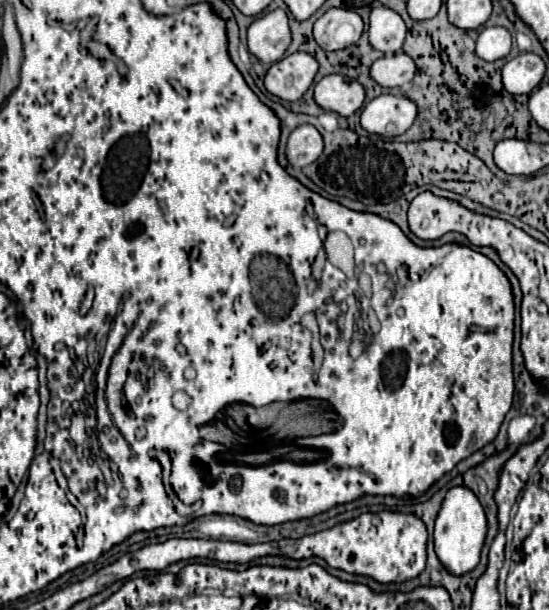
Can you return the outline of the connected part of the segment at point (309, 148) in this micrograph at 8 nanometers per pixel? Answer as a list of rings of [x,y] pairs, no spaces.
[[[300,125],[288,137],[288,159],[294,169],[314,163],[324,151],[324,139],[314,125]]]

